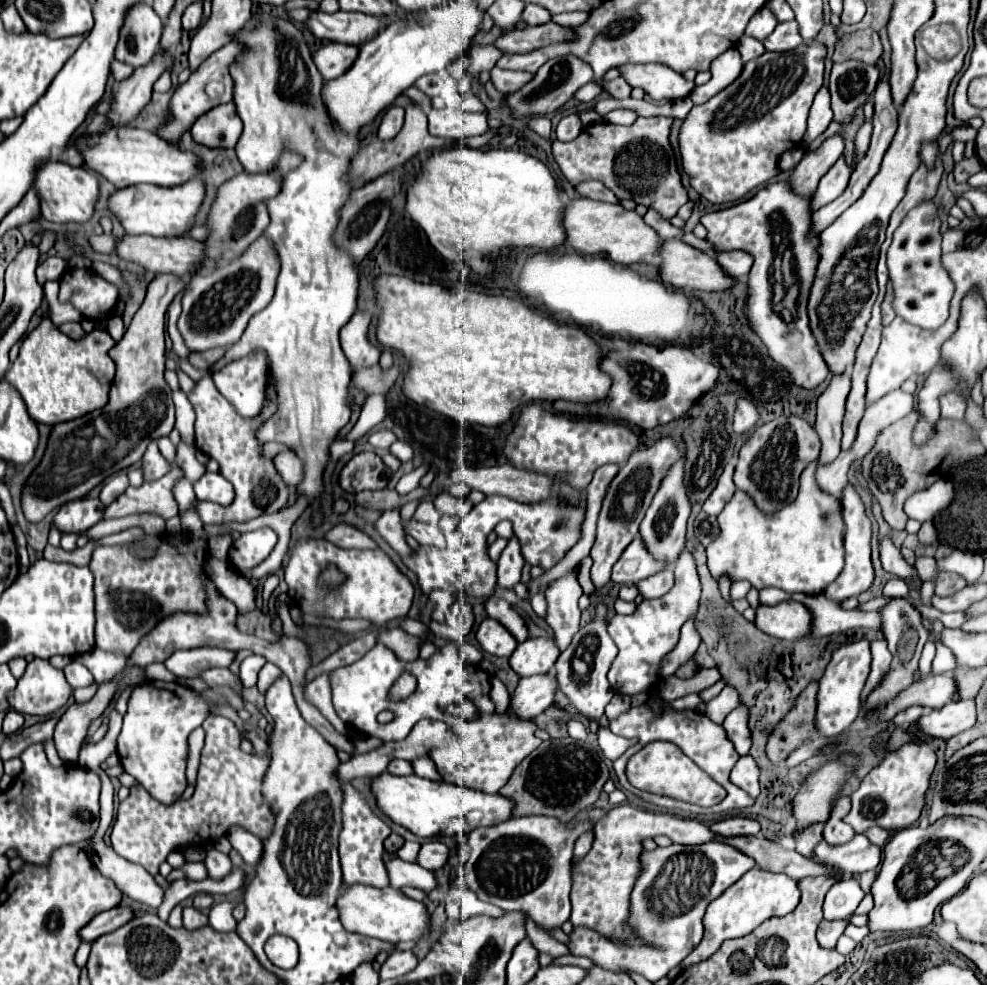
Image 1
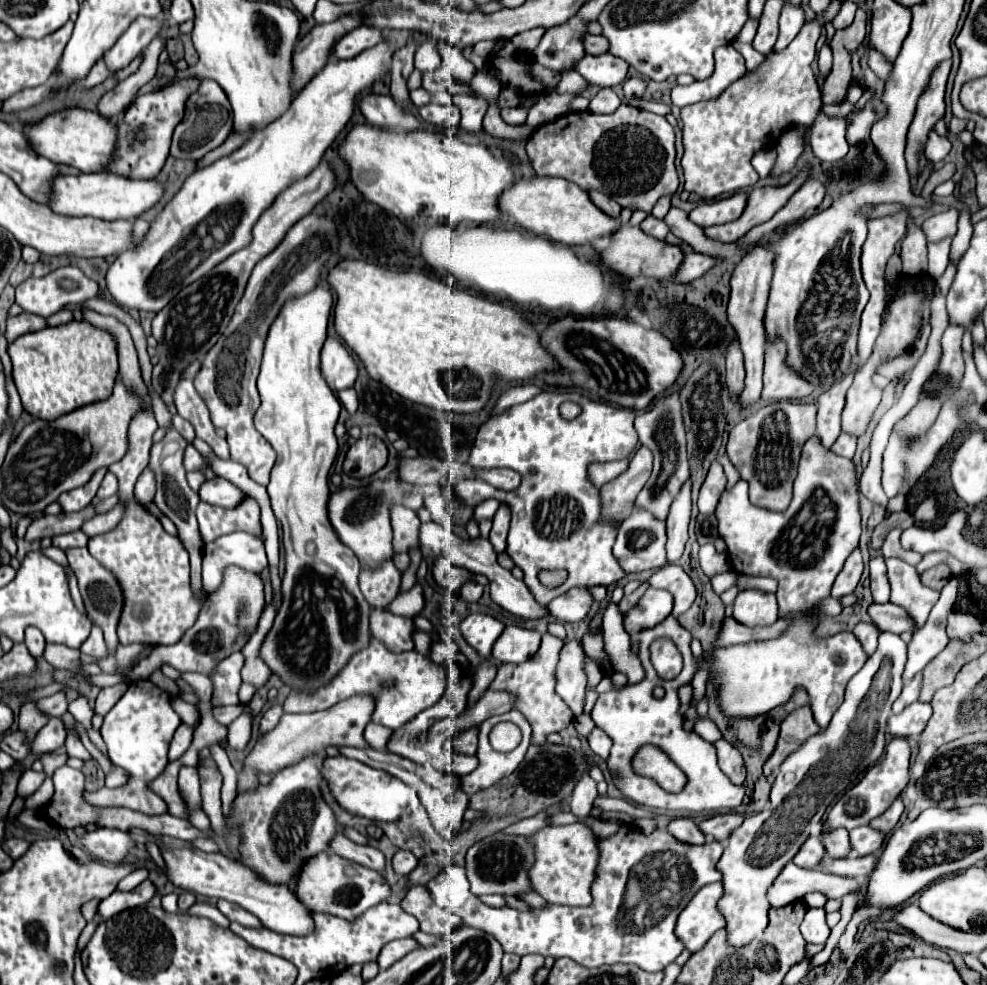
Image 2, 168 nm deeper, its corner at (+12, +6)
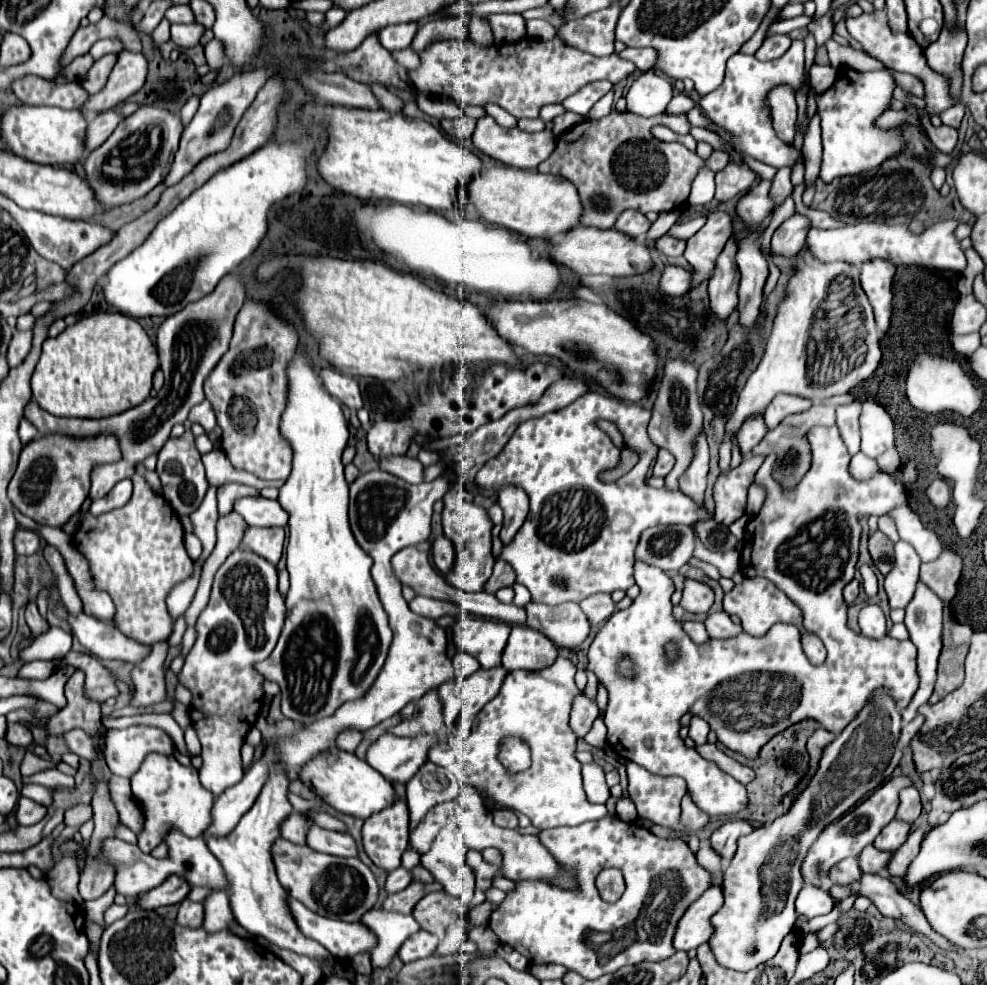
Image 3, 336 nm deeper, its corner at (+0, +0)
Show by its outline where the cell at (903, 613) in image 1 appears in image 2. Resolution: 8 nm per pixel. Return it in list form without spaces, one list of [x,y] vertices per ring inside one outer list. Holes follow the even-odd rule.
[[[890,631],[880,633],[876,653],[850,679],[844,703],[834,713],[826,733],[810,737],[782,763],[770,793],[772,815],[768,819],[762,815],[750,815],[730,835],[724,855],[718,861],[726,891],[718,909],[722,909],[728,921],[726,929],[734,947],[746,945],[746,941],[752,941],[762,933],[768,921],[766,911],[770,907],[766,901],[766,889],[772,885],[774,877],[794,857],[794,853],[798,853],[800,845],[812,835],[814,827],[822,823],[822,817],[834,799],[882,757],[886,745],[886,721],[890,717],[892,703],[902,691],[906,659],[908,645],[902,637]]]

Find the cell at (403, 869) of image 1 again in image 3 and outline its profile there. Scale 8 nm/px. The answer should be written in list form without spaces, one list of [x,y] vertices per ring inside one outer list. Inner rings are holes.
[[[312,825],[306,835],[306,845],[320,853],[330,853],[336,857],[356,857],[356,843],[348,833],[328,831]]]

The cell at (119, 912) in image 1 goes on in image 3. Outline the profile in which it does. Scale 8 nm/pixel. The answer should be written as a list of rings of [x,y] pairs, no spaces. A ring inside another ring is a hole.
[[[170,875],[160,887],[154,887],[148,893],[142,893],[138,897],[138,907],[144,909],[158,909],[162,905],[174,905],[186,899],[190,893],[190,883],[186,879],[180,879],[178,875]]]

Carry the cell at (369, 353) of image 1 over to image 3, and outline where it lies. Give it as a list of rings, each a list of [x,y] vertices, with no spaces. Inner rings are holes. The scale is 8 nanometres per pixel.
[[[324,367],[320,371],[320,377],[324,381],[326,391],[336,397],[342,405],[346,405],[348,409],[360,409],[362,407],[362,397],[360,397],[360,389],[358,383],[352,377],[340,375],[336,373],[332,367]]]

